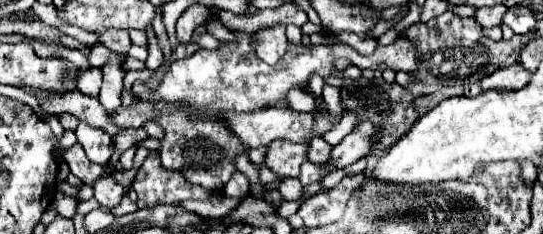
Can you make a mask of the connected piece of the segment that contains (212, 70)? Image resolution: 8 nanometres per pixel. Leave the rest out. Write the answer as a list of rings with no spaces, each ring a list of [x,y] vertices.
[[[237,33],[239,41],[237,43],[225,43],[217,51],[201,49],[193,57],[175,61],[169,71],[163,77],[163,83],[159,85],[157,91],[151,91],[143,83],[133,85],[133,93],[139,99],[149,99],[149,101],[183,101],[189,103],[195,109],[219,109],[219,111],[255,111],[265,107],[269,101],[279,101],[287,97],[287,91],[291,87],[303,89],[309,83],[311,73],[319,73],[321,77],[329,75],[335,71],[333,61],[339,57],[351,59],[359,69],[371,69],[371,71],[415,71],[417,69],[417,59],[415,59],[415,45],[407,41],[405,37],[399,37],[391,45],[379,45],[373,55],[365,57],[359,55],[353,47],[345,43],[335,43],[335,45],[289,45],[285,57],[275,65],[263,63],[251,43],[251,35],[247,33]]]

